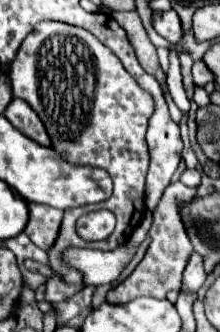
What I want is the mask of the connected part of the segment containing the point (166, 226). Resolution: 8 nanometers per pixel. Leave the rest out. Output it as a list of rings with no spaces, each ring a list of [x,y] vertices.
[[[181,181],[177,183],[171,183],[161,201],[157,203],[155,211],[153,211],[153,227],[149,231],[149,237],[151,237],[151,245],[145,253],[145,257],[141,259],[141,263],[135,267],[135,271],[125,279],[121,281],[117,287],[113,287],[109,293],[107,293],[107,301],[109,303],[129,303],[137,297],[143,297],[143,295],[149,295],[149,297],[155,297],[155,299],[165,299],[165,295],[169,291],[179,291],[181,289],[181,275],[183,275],[183,269],[189,261],[189,255],[193,251],[191,247],[191,241],[187,237],[187,231],[185,231],[185,225],[181,221],[181,205],[183,203],[189,203],[196,195],[196,188],[189,188],[187,185],[181,185]]]

